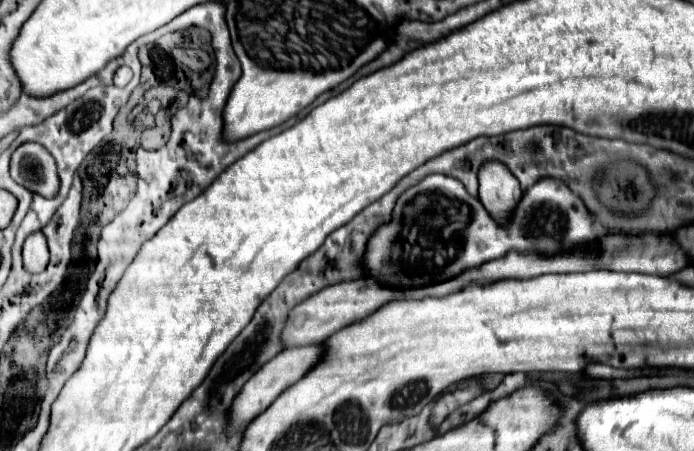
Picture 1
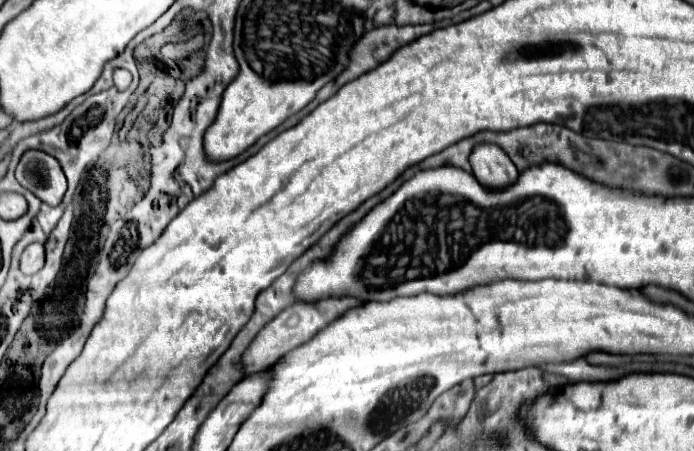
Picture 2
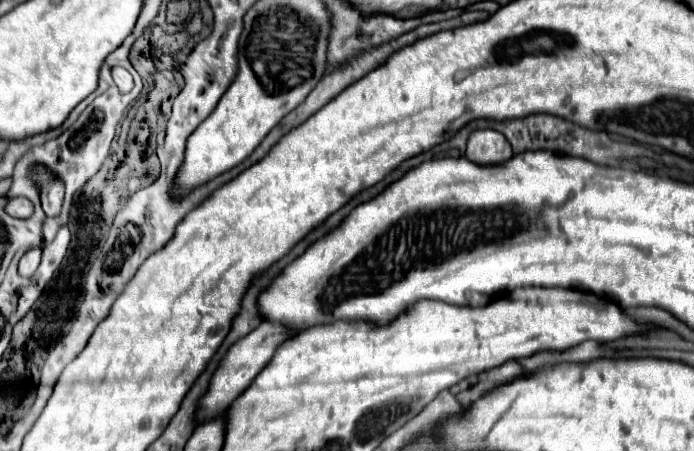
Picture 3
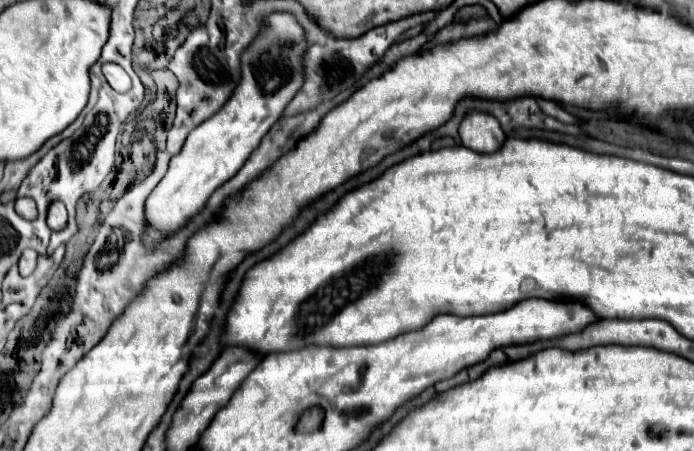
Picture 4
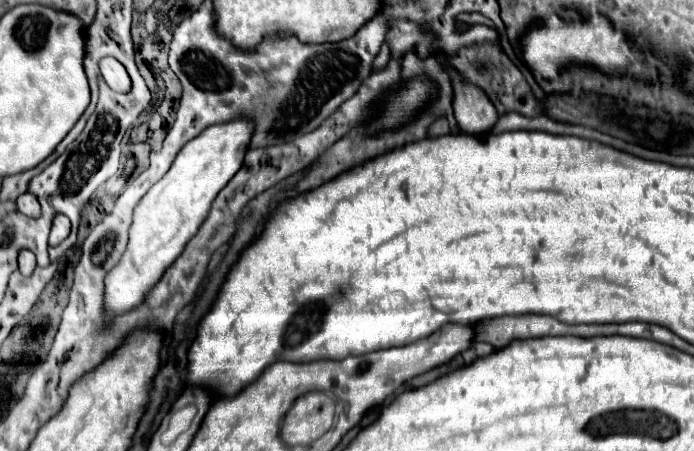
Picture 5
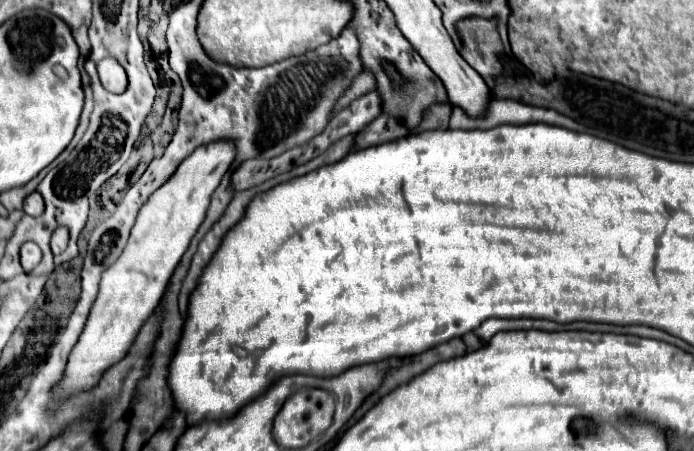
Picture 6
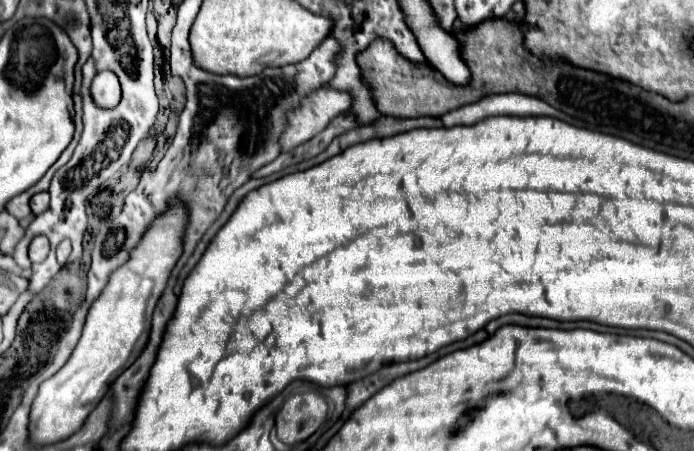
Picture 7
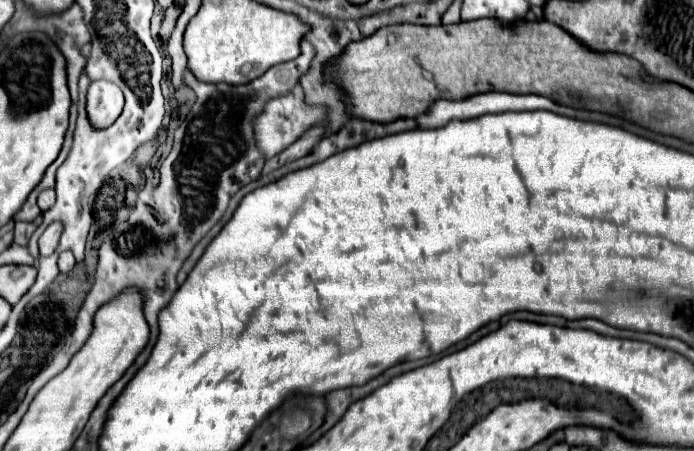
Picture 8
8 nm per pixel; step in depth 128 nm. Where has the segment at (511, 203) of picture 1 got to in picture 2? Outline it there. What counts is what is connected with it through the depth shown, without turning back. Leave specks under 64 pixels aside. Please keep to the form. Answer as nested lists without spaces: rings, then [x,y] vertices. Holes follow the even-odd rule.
[[[478,144],[470,154],[476,180],[488,190],[504,190],[518,180],[518,170],[498,146]]]

